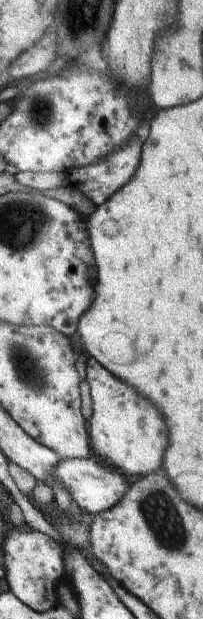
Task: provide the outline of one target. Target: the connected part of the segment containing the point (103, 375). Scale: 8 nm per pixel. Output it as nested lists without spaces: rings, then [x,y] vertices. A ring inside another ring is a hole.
[[[94,358],[84,362],[92,411],[86,422],[90,447],[95,457],[130,479],[140,478],[162,466],[161,454],[167,446],[167,430],[155,406],[149,406],[130,386],[109,374]]]

